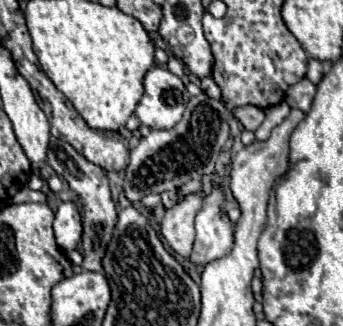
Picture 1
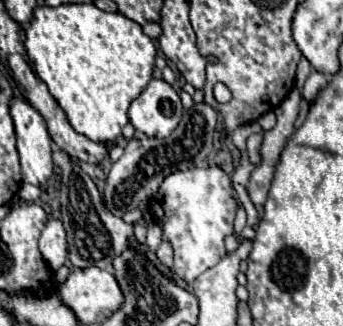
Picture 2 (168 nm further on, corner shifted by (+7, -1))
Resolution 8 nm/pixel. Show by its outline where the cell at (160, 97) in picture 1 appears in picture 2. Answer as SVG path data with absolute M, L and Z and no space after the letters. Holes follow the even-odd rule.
M151 79L141 93L143 101L133 101L129 121L147 137L167 137L183 115L177 91L165 79Z

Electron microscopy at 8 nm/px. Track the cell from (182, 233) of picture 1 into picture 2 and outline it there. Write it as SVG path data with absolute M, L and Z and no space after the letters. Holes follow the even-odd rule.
M163 241L163 243L159 245L159 249L157 249L157 257L159 257L161 263L165 263L165 265L171 267L171 263L173 263L173 247L169 245L169 241Z

